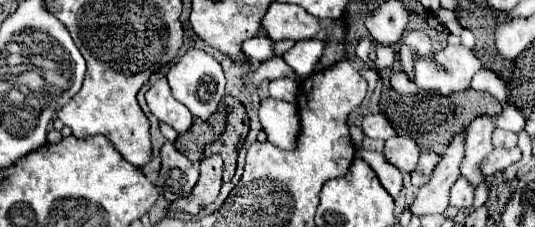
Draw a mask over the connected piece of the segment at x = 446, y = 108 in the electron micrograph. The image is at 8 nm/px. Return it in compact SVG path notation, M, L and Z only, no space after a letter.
M387 86L383 87L383 91L389 95L389 100L383 102L381 112L389 120L389 124L395 128L395 132L415 140L421 150L431 150L437 154L443 154L447 144L451 142L451 138L457 136L463 128L467 128L475 120L475 116L481 116L481 114L497 116L503 108L487 92L477 92L477 98L475 98L473 88L467 88L465 92L449 94L449 96L429 94L429 96L405 96L405 98L397 97L398 95L394 91L390 91Z

